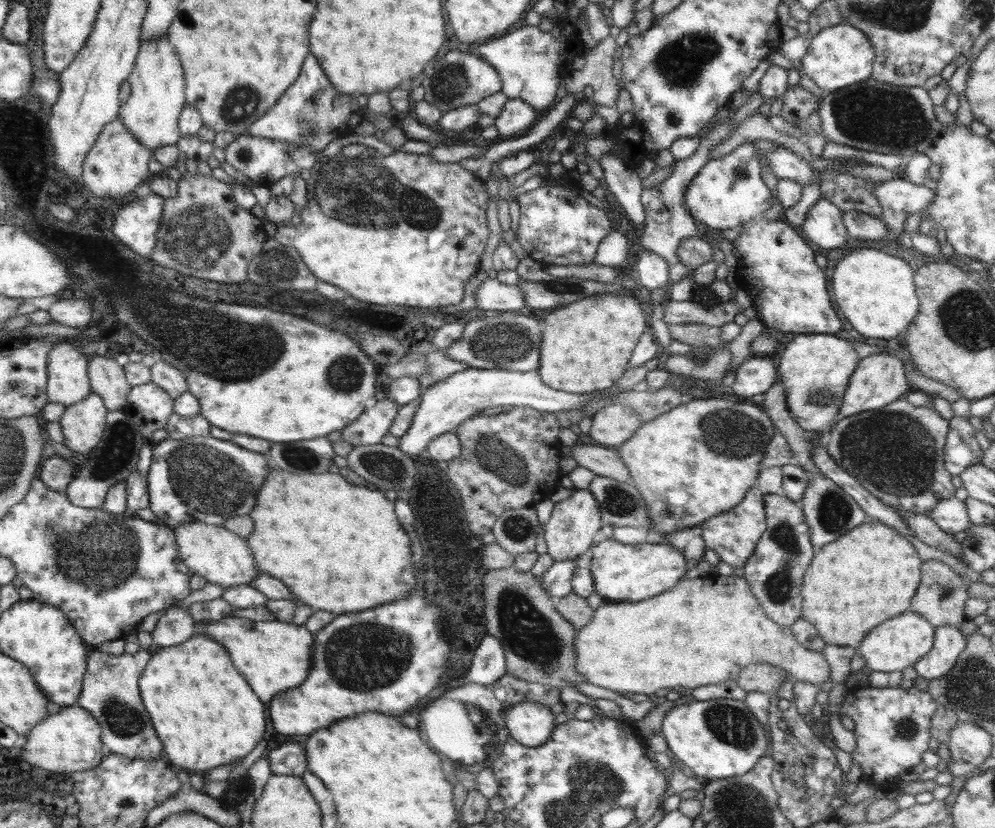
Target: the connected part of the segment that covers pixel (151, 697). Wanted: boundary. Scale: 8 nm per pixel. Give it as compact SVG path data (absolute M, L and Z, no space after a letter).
M194 634L183 643L174 646L160 647L158 652L151 654L150 660L144 667L139 679L139 692L147 713L151 718L151 722L154 724L154 728L156 728L156 734L158 734L162 746L164 746L163 758L173 769L183 770L190 774L199 773L206 775L212 768L236 764L236 762L238 763L239 760L246 758L246 756L254 750L266 730L264 703L256 698L256 694L250 690L250 686L248 686L248 682L244 680L244 676L236 670L236 667L232 664L232 660L230 660L230 656L228 656L228 652L226 652L226 648L220 646L218 642L214 642L210 636L204 636L204 634Z

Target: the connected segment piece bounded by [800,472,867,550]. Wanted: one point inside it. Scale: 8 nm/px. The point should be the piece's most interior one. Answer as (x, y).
(830, 513)

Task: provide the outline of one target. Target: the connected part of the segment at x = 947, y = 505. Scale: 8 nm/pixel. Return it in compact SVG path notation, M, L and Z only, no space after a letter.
M955 496L938 502L928 515L940 530L950 536L966 531L971 523L964 501Z

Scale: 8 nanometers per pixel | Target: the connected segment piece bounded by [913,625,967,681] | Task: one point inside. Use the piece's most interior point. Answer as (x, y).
(949, 642)

